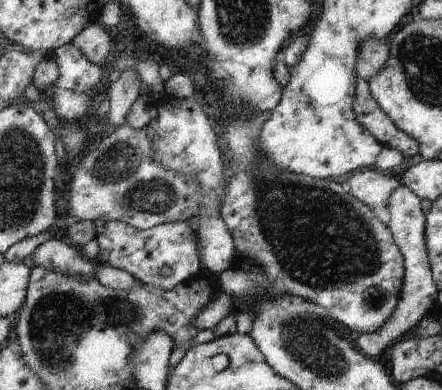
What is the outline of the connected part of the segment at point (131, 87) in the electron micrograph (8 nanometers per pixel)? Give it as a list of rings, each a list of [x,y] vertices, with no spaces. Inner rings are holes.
[[[126,67],[116,82],[107,85],[105,95],[110,97],[110,111],[107,115],[109,123],[118,127],[127,122],[126,114],[140,95],[140,84],[138,72],[134,68]]]

